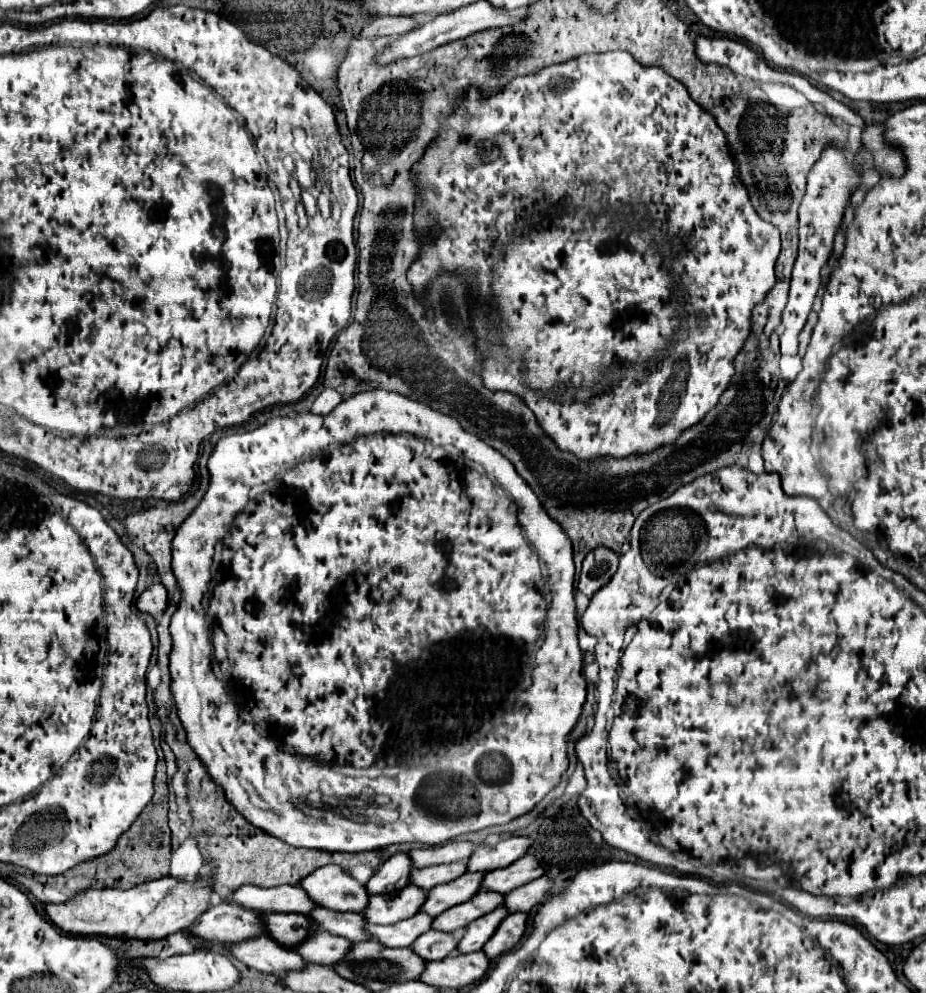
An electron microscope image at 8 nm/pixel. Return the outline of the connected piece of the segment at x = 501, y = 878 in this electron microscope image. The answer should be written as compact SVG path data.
M523 856L505 868L487 872L481 888L501 892L501 894L509 894L511 890L515 890L527 882L533 882L533 880L541 878L543 874L545 874L545 870L535 856Z

